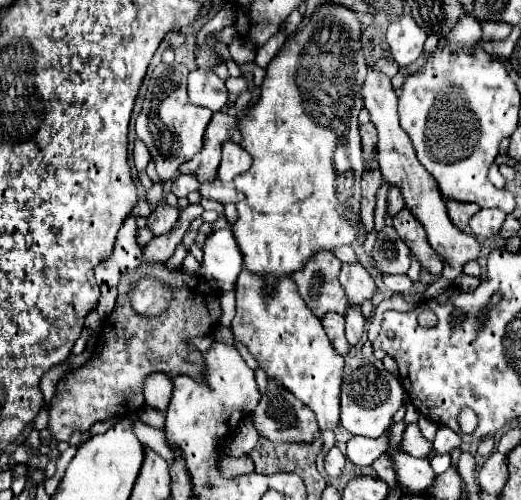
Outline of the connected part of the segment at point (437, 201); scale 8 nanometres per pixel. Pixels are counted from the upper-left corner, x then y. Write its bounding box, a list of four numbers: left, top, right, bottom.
[362,67,480,282]

